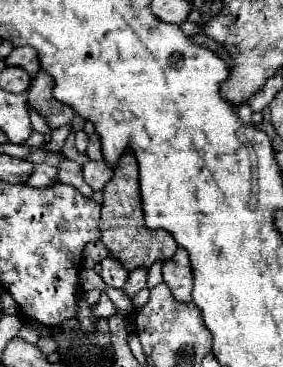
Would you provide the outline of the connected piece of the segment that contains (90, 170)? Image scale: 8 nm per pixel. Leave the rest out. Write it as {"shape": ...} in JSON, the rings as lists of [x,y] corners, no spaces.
{"shape":[[[90,161],[84,165],[84,181],[94,189],[102,191],[104,185],[112,179],[114,171],[106,161]]]}

